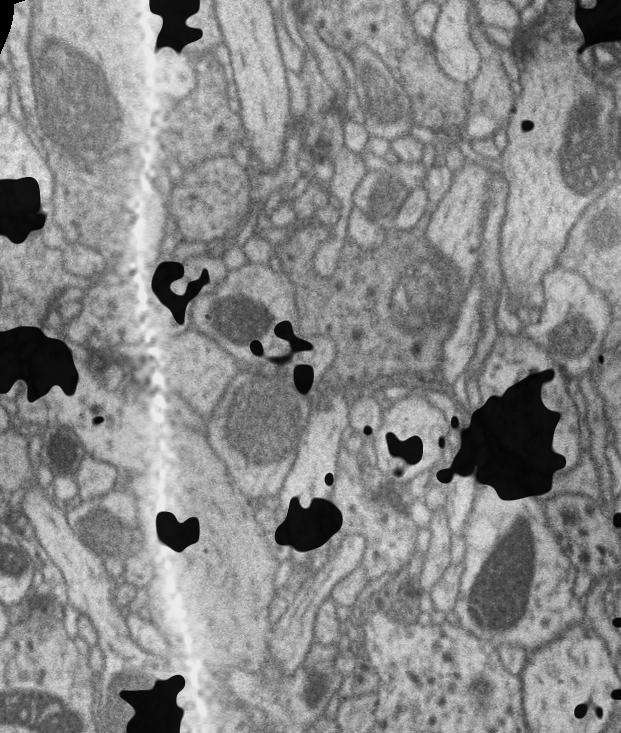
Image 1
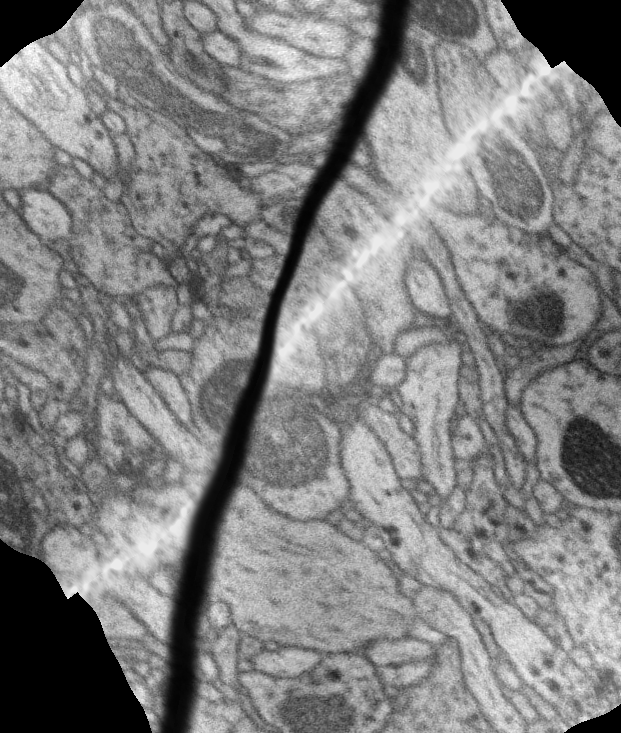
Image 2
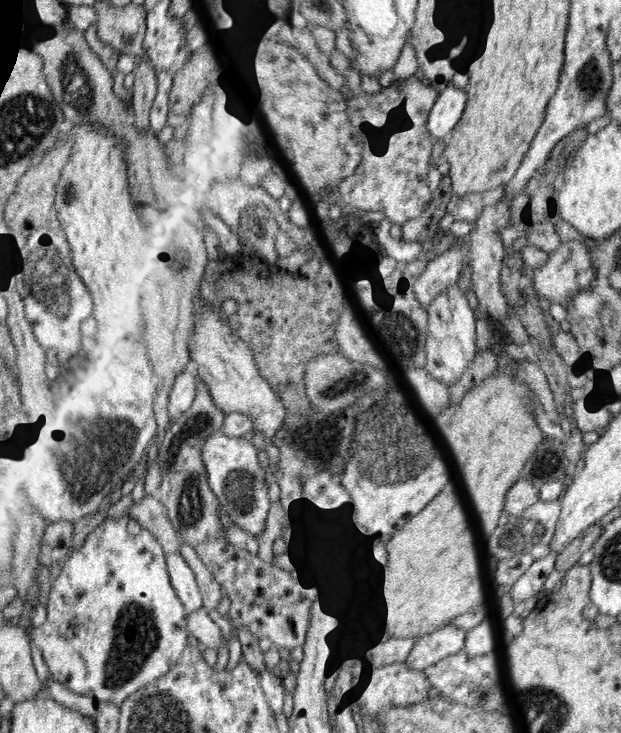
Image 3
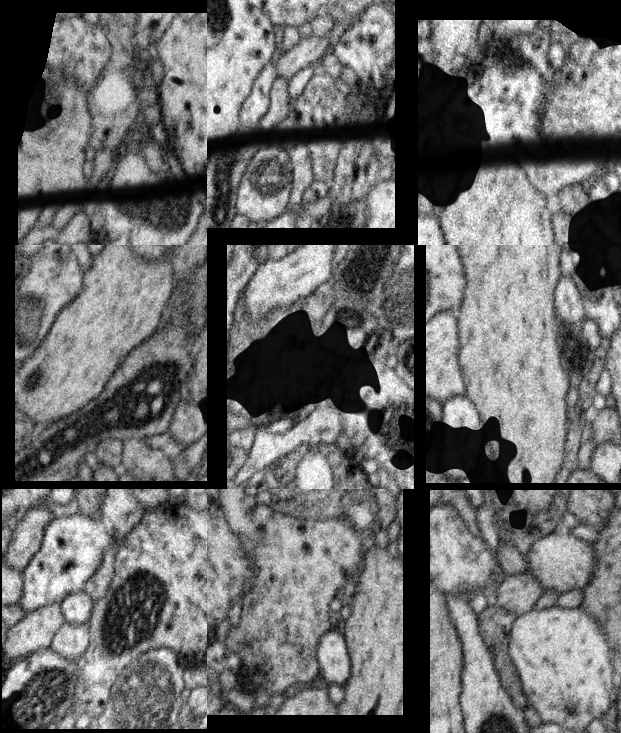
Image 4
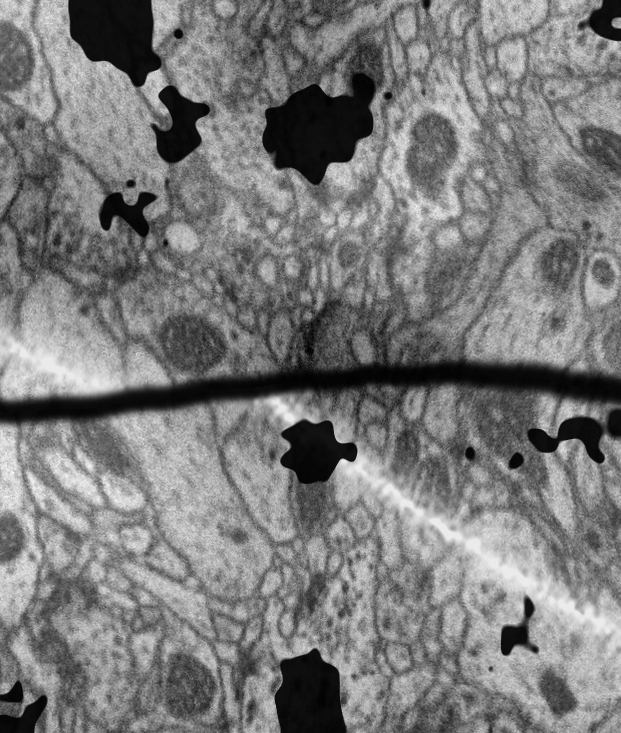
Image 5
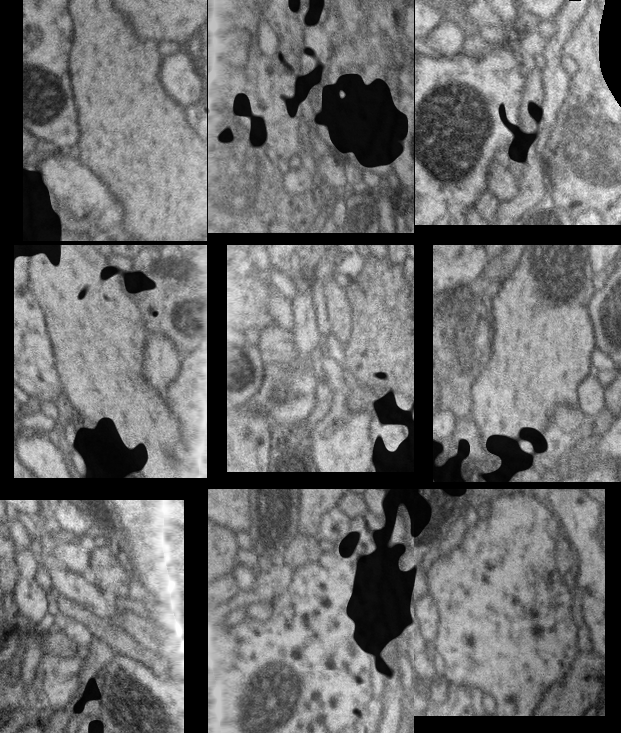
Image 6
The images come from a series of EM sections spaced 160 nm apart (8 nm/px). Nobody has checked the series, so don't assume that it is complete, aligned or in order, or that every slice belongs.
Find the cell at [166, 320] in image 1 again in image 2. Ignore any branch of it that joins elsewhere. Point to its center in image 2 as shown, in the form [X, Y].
[169, 386]

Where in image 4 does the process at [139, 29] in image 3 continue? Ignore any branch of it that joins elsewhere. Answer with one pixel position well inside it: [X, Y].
[6, 583]

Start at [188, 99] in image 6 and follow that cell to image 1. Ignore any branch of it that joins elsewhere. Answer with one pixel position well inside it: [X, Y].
[169, 72]

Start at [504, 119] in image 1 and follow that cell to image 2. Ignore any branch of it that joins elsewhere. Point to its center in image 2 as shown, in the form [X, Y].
[324, 37]

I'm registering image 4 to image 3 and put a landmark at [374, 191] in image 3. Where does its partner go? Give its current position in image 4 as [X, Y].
[302, 548]

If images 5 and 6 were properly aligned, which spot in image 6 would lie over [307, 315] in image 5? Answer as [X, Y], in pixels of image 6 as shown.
[343, 259]

